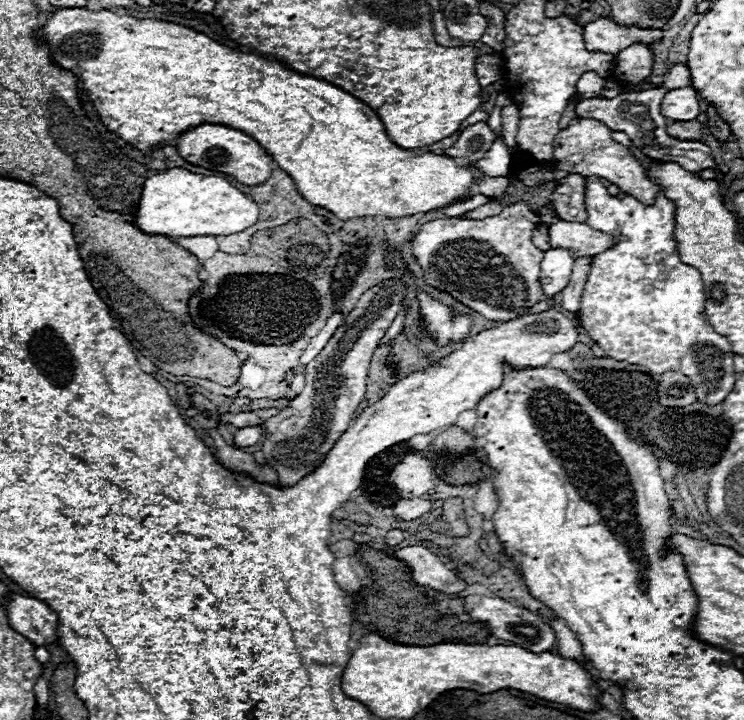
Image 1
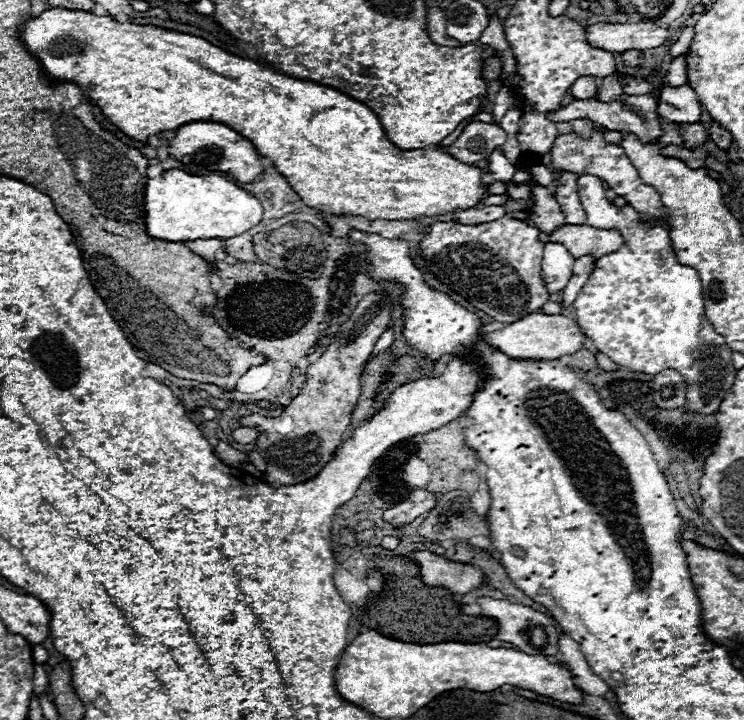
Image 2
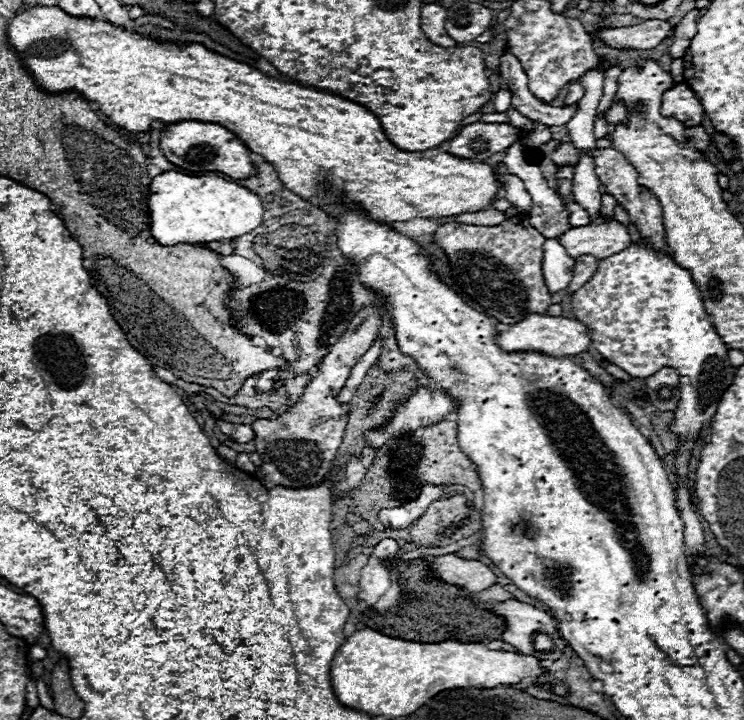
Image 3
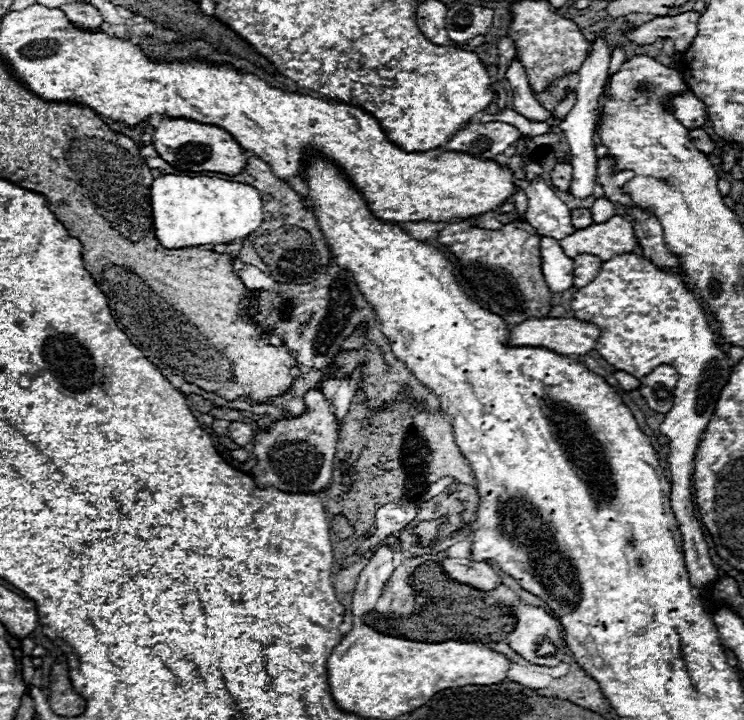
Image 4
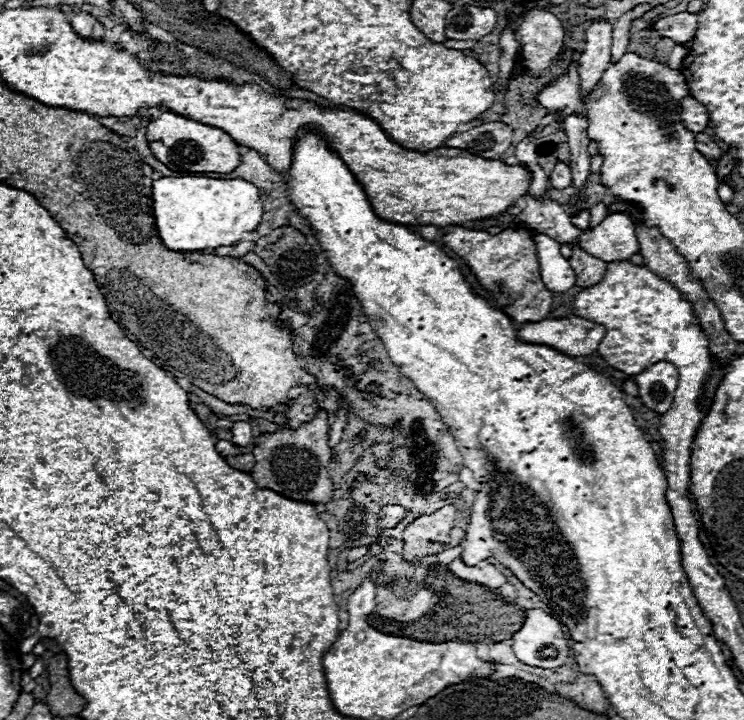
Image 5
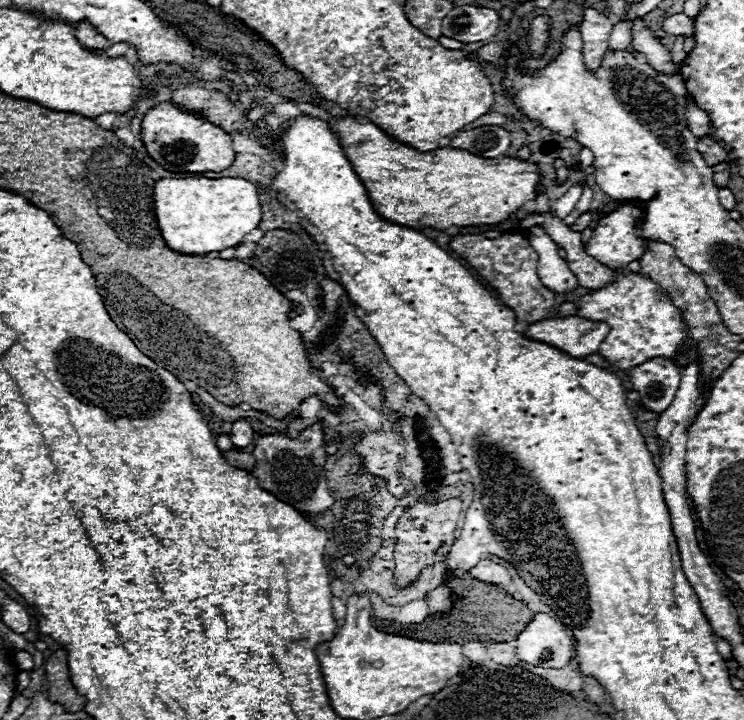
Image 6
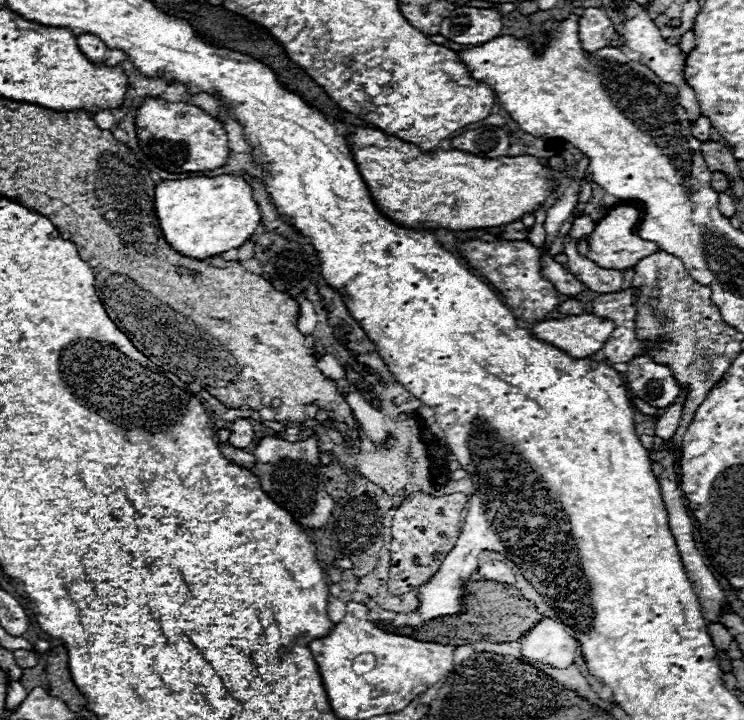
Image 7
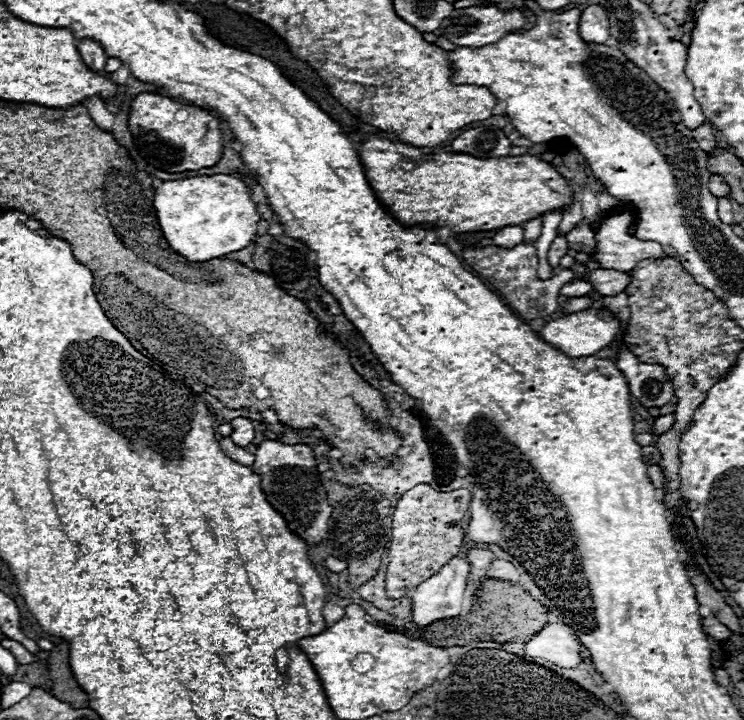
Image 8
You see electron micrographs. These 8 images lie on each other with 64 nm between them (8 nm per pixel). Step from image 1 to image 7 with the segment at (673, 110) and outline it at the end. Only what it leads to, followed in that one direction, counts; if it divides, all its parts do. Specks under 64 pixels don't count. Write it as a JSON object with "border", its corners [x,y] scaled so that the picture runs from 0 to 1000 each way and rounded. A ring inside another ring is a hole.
{"border":[[[941,161],[941,164],[933,167],[930,175],[927,175],[930,186],[935,186],[935,192],[941,192],[944,197],[954,194],[954,181],[952,181],[952,178],[957,178],[957,172],[954,172],[954,167],[952,167],[949,161]]]}

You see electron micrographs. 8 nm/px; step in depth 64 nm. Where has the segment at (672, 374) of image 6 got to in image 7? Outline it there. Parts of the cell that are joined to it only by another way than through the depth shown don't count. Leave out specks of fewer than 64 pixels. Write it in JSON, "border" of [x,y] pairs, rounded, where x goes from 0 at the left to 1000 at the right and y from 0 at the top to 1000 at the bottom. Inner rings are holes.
{"border":[[[874,494],[852,497],[847,506],[836,508],[849,544],[879,567],[895,567],[906,558],[914,536],[903,514],[892,506],[882,506]]]}

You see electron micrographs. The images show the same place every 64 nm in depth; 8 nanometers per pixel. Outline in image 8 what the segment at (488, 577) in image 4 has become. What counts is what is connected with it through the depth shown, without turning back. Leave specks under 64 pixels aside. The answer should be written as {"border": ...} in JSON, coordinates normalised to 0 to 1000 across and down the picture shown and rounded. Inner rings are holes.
{"border":[[[664,778],[664,781],[659,783],[656,800],[669,803],[669,806],[680,806],[680,808],[683,808],[683,806],[685,806],[685,808],[696,808],[696,806],[699,806],[696,792],[694,792],[685,781],[680,781],[680,778]]]}

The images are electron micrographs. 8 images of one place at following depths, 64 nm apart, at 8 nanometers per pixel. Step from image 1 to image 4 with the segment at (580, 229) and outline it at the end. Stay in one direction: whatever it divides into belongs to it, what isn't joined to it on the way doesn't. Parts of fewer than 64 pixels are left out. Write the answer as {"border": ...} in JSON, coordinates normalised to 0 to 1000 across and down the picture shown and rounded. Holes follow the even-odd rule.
{"border":[[[823,300],[809,311],[793,311],[769,322],[753,333],[753,342],[766,358],[785,350],[806,361],[820,361],[828,353],[849,350],[855,344],[855,328],[849,322],[849,308],[836,300]]]}

